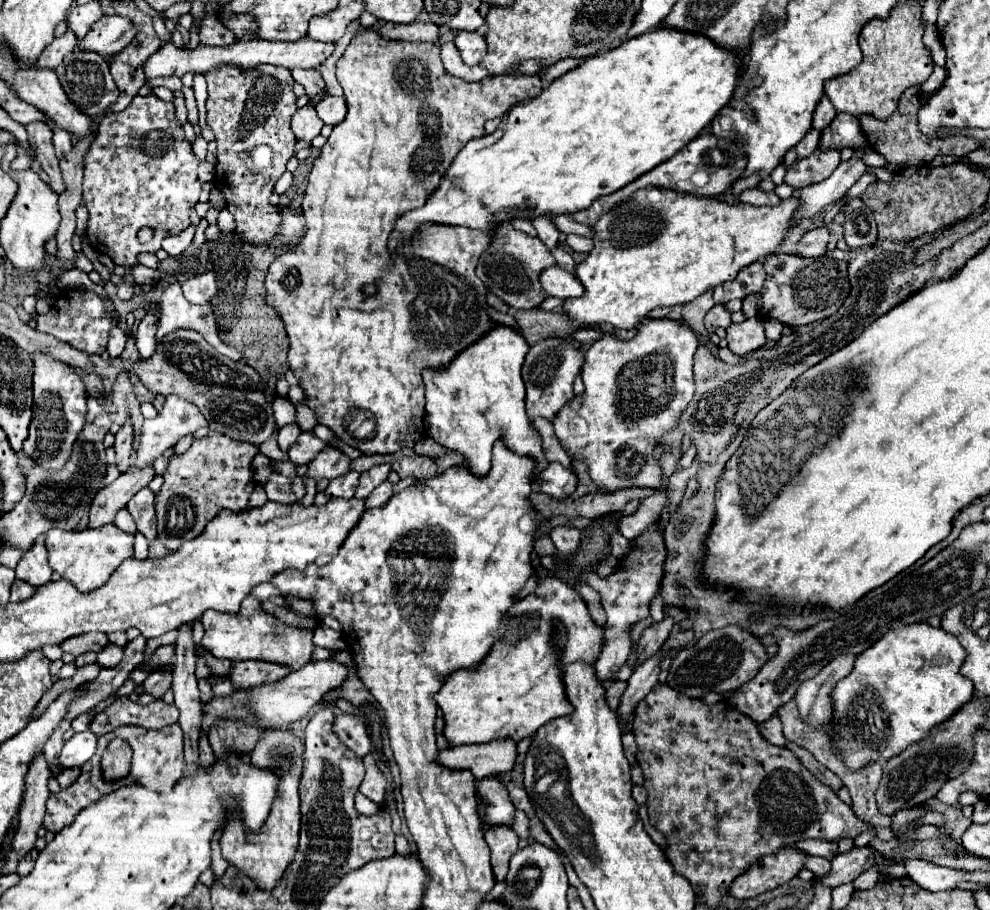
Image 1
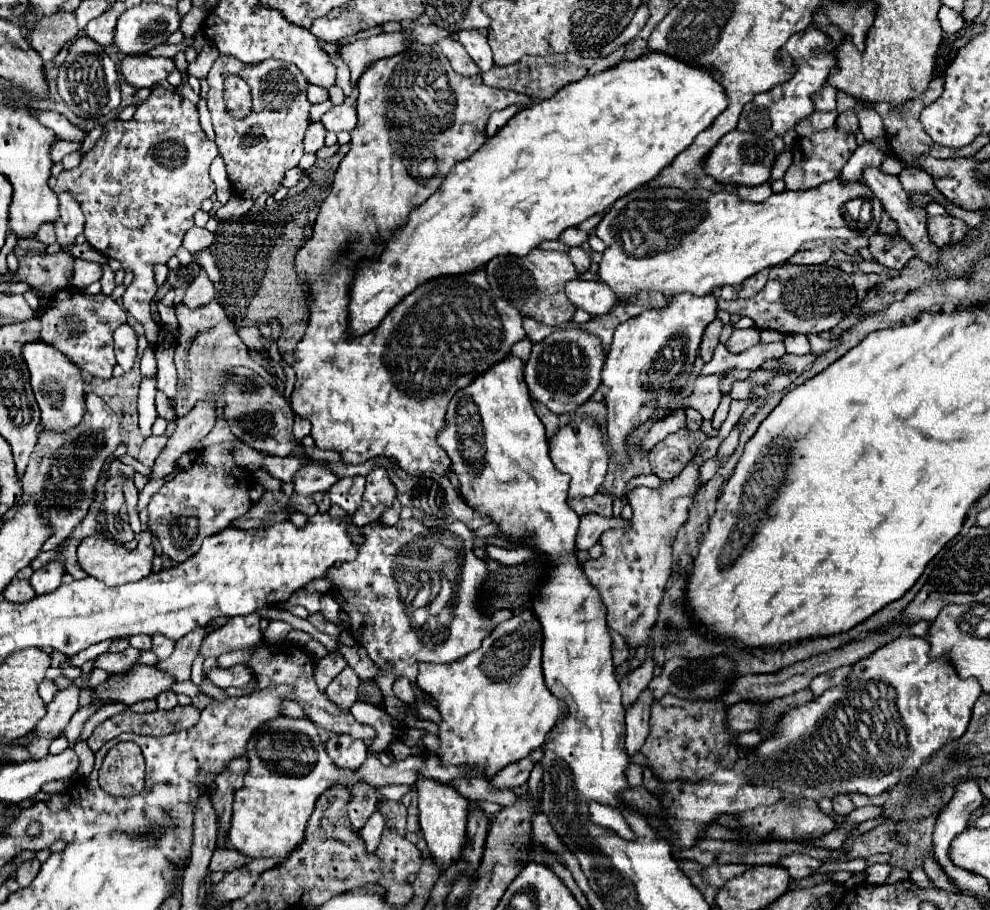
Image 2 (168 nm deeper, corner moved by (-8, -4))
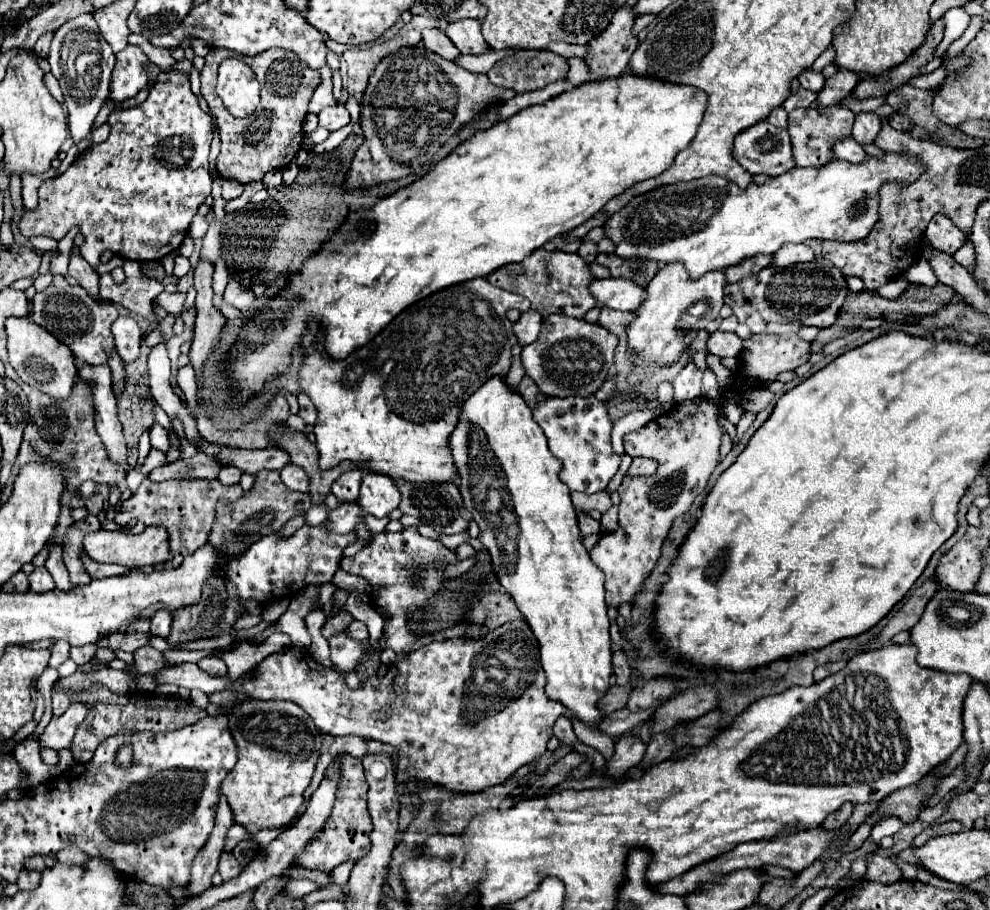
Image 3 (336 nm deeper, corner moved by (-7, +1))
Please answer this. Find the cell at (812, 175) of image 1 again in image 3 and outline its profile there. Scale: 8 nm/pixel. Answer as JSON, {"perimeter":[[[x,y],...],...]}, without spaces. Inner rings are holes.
{"perimeter":[[[843,105],[835,107],[807,107],[795,109],[789,113],[789,135],[793,143],[793,155],[797,167],[821,167],[831,161],[835,155],[831,153],[831,145],[847,135],[851,135],[851,127],[855,121],[855,113]]]}

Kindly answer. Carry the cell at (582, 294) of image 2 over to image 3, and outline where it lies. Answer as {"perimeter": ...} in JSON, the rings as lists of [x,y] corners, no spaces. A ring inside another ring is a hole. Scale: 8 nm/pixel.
{"perimeter":[[[621,277],[611,279],[595,279],[591,283],[591,293],[597,299],[597,305],[611,307],[619,311],[635,311],[643,301],[643,287],[631,283]]]}

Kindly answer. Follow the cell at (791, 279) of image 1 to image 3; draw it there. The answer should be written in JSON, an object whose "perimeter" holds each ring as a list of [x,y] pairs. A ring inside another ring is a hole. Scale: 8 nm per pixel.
{"perimeter":[[[799,263],[791,267],[765,267],[759,271],[759,275],[751,275],[747,279],[741,279],[741,283],[731,283],[725,287],[725,303],[733,309],[733,315],[739,323],[747,325],[751,333],[789,333],[799,331],[805,325],[815,327],[829,327],[835,323],[839,307],[847,299],[847,279],[839,273],[839,269],[823,269],[823,271],[811,271],[809,263]]]}

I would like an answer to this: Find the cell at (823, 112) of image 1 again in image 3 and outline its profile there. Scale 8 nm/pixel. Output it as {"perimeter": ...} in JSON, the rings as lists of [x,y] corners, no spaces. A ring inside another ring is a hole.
{"perimeter":[[[805,69],[805,71],[799,75],[799,83],[801,83],[801,87],[811,89],[811,91],[817,93],[817,91],[823,89],[823,85],[825,85],[825,77],[823,77],[823,73],[819,73],[819,71]]]}

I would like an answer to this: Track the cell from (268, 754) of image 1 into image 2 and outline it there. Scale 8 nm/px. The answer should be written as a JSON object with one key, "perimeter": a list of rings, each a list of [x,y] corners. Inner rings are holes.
{"perimeter":[[[280,716],[272,722],[268,722],[268,726],[258,728],[258,732],[250,738],[248,746],[246,746],[246,756],[250,760],[250,770],[244,778],[244,786],[234,792],[234,814],[232,814],[232,824],[228,830],[228,842],[234,850],[238,850],[240,854],[248,856],[248,858],[276,858],[276,860],[286,860],[290,856],[290,852],[294,848],[298,848],[304,840],[304,830],[306,830],[306,822],[314,810],[316,798],[330,788],[332,784],[340,782],[348,788],[352,788],[358,782],[366,782],[372,788],[384,788],[388,784],[408,784],[412,786],[416,782],[416,778],[422,774],[426,778],[434,778],[438,782],[452,782],[456,778],[476,778],[476,772],[472,772],[472,768],[452,768],[452,766],[444,766],[440,764],[440,758],[436,754],[430,754],[430,758],[426,762],[422,762],[420,756],[408,756],[400,762],[394,762],[390,766],[384,766],[376,756],[368,756],[368,760],[356,768],[356,770],[340,770],[336,768],[336,764],[330,760],[330,756],[326,754],[316,726],[308,720],[308,718],[288,718],[288,716]]]}

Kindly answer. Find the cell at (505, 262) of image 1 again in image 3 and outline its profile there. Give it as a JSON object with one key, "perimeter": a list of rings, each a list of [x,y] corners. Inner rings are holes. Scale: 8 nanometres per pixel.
{"perimeter":[[[537,249],[531,257],[527,257],[521,263],[521,267],[523,267],[521,271],[513,271],[513,265],[493,271],[487,277],[487,281],[491,281],[499,289],[527,297],[531,301],[531,309],[539,311],[541,315],[563,313],[571,317],[583,317],[589,309],[595,307],[597,301],[589,291],[589,285],[595,277],[591,273],[591,265],[583,261],[577,253],[565,253],[565,251],[547,253],[545,249]]]}

